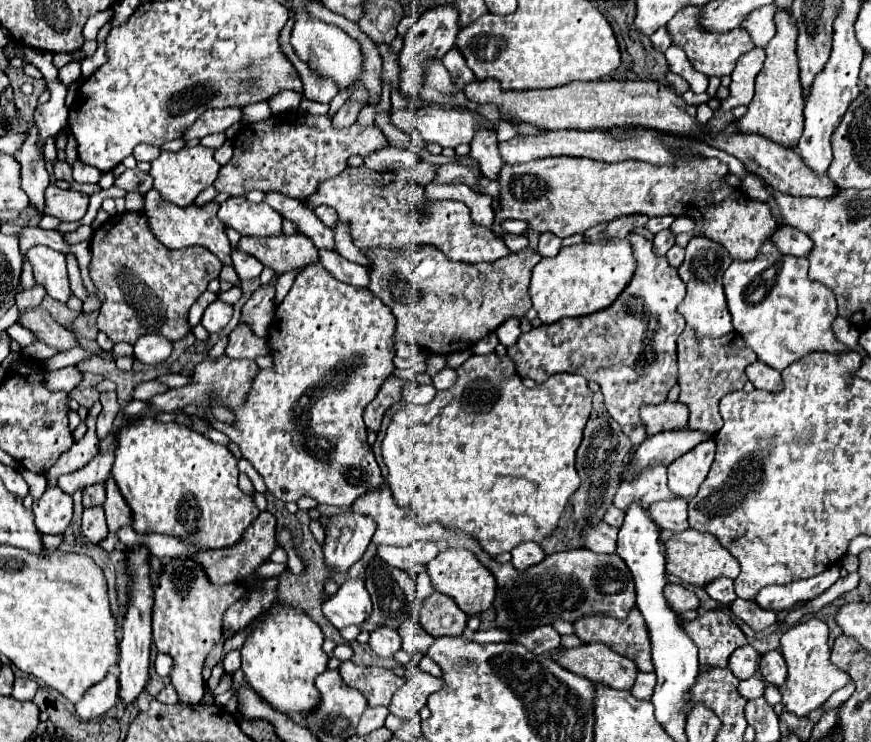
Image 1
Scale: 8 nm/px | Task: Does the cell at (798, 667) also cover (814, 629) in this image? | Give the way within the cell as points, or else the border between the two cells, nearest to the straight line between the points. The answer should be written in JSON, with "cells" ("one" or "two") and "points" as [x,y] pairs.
{"cells":"one","points":[[800,665],[795,641]]}

